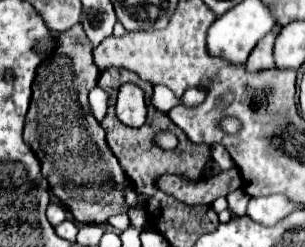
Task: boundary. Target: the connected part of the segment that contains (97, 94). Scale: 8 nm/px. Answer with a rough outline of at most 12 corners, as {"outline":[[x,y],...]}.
{"outline":[[100,86],[90,90],[90,108],[102,122],[108,110],[108,92]]}

